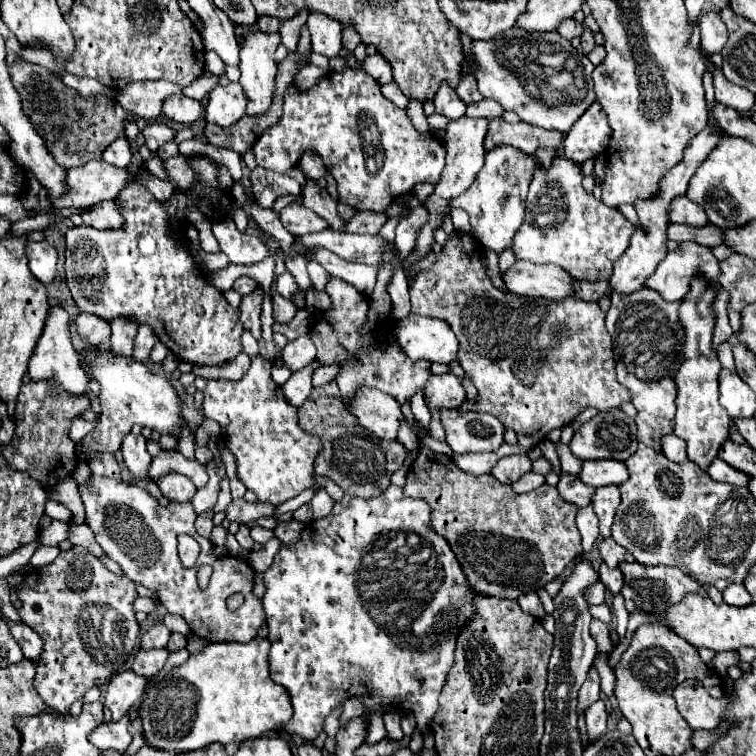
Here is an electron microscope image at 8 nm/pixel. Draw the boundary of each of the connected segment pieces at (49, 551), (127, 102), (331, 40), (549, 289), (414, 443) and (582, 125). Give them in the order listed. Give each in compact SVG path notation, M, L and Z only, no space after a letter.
M39 545L37 551L31 557L31 565L33 567L43 567L49 565L55 557L59 555L59 547L47 547L47 545Z
M137 81L117 93L117 101L123 109L155 121L161 115L161 105L167 97L181 93L181 87L167 81Z
M309 13L307 29L311 33L313 53L321 53L325 57L337 57L341 51L341 25L331 21L325 13Z
M529 261L513 263L501 275L507 291L525 297L563 299L573 293L571 283L575 281L569 273L563 273L557 265L535 265Z
M405 419L402 420L400 427L398 429L397 440L408 450L412 451L418 448L419 439L413 432Z
M595 101L573 125L573 129L565 135L563 153L569 161L583 165L597 153L605 153L609 139L611 139L611 127L607 123L607 115Z

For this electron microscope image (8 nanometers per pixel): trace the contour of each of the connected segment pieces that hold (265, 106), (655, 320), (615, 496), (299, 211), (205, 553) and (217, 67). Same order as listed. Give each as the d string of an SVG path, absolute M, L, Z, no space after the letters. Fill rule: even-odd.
M255 33L255 37L247 37L247 45L241 47L241 79L243 91L247 95L247 115L259 117L265 115L273 101L275 91L275 75L277 63L273 53L279 45L279 35Z
M639 289L627 297L621 293L611 293L611 307L605 317L607 331L613 337L615 371L617 381L627 387L631 403L637 409L637 441L661 451L661 437L673 431L675 417L675 383L673 369L679 369L681 345L675 343L673 329L677 329L677 339L683 343L683 329L677 317L679 303L667 303L651 289Z
M607 485L607 487L599 487L593 497L591 497L591 507L599 519L599 533L601 537L611 537L611 525L613 525L613 515L615 509L621 501L619 495L619 487Z
M293 201L291 205L287 205L281 213L281 223L283 227L295 235L295 237L301 237L301 235L307 235L307 233L317 233L317 231L323 231L327 229L327 221L323 217L319 217L317 213L313 213L311 209L305 209L301 203Z
M91 475L85 485L79 485L79 495L85 505L87 525L93 529L95 539L107 557L111 557L127 577L155 591L169 613L181 615L187 621L191 633L205 641L237 643L249 643L257 635L265 617L261 601L253 595L255 573L243 559L235 559L231 555L217 559L213 555L213 543L205 537L197 537L197 515L191 509L191 503L169 503L167 507L161 507L143 487L97 475ZM183 533L191 535L201 547L193 567L183 567L177 555L177 537ZM201 565L213 567L207 589L199 589L197 585L197 569ZM233 593L243 593L245 597L245 603L237 611L227 609L227 599Z
M207 51L205 53L205 67L214 75L221 76L225 73L225 63L222 59L213 51Z

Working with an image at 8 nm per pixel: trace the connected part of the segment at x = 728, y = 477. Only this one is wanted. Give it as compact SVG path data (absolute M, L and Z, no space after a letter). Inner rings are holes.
M715 457L711 461L711 465L707 467L707 473L715 481L723 481L723 483L731 483L731 485L747 487L747 483L749 483L749 477L745 473L739 473L737 469L731 469L731 465L727 465L725 461L719 461L719 457Z

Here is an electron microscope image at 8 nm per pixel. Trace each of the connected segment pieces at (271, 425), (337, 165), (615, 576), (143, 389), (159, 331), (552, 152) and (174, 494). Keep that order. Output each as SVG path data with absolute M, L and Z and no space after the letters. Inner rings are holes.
M257 355L241 381L207 381L203 391L203 415L217 423L221 421L221 437L235 457L239 481L251 489L261 503L279 505L297 497L301 491L315 487L313 461L321 453L323 441L299 427L297 407L289 405L281 387L273 383L271 367L271 361Z
M345 69L339 73L331 71L307 93L299 93L291 85L285 91L283 115L279 123L265 129L253 145L257 165L277 173L285 173L287 169L297 166L303 151L307 149L313 149L321 155L327 171L337 181L337 201L351 205L355 211L385 213L385 209L399 195L407 193L407 189L413 189L417 183L435 185L435 181L439 181L439 173L443 171L441 141L435 141L433 135L419 135L413 129L407 113L385 99L381 93L381 85L371 75L359 69Z
M607 565L599 567L599 581L607 587L607 591L611 591L613 595L617 595L623 587L623 577L619 573L619 569L609 569Z
M87 347L79 351L87 369L89 369L89 377L93 377L99 385L99 405L101 405L101 415L99 415L99 423L95 425L95 429L81 441L81 447L87 449L87 453L95 453L95 449L99 451L107 451L107 453L117 453L121 449L121 441L123 435L131 431L133 425L141 423L153 431L159 431L161 435L165 433L173 433L173 435L181 435L181 401L179 395L175 393L175 389L171 387L171 383L167 381L167 377L161 375L153 375L141 361L133 359L133 357L125 357L125 355L115 355L113 351L107 351L103 347Z
M193 157L191 165L201 175L201 183L195 185L189 193L181 195L175 193L169 201L155 201L155 197L147 191L147 187L129 185L129 189L123 189L123 193L117 197L117 207L121 209L125 217L123 229L117 231L97 231L87 225L71 227L65 233L65 277L67 285L71 289L71 295L81 311L95 313L107 321L115 317L131 317L139 323L147 323L153 327L155 335L161 339L161 343L173 351L179 359L191 361L193 365L221 365L229 359L233 359L237 353L241 353L241 333L243 325L239 321L239 309L231 307L223 293L209 285L205 275L201 273L201 265L195 261L195 257L189 251L187 241L183 245L175 243L169 235L169 217L177 217L177 209L183 211L185 207L199 207L201 213L209 219L225 219L227 217L227 205L231 205L231 195L217 189L217 167L211 157Z
M539 147L533 157L535 157L535 163L537 163L539 167L549 169L551 163L553 163L553 159L555 159L557 155L559 155L559 147Z
M165 473L157 481L157 485L163 491L163 495L173 501L191 501L191 497L195 495L195 489L197 489L193 485L193 481L181 473Z

